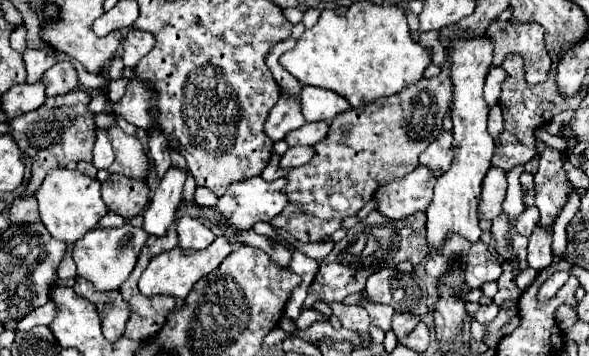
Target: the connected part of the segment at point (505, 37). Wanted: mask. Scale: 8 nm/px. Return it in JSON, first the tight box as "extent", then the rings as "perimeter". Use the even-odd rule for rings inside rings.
{"extent":[486,22,552,84],"perimeter":[[[492,22],[486,30],[490,40],[494,42],[494,64],[500,66],[504,58],[512,52],[524,56],[526,80],[536,84],[548,78],[552,60],[544,48],[542,26],[536,23],[510,24],[510,22]]]}

